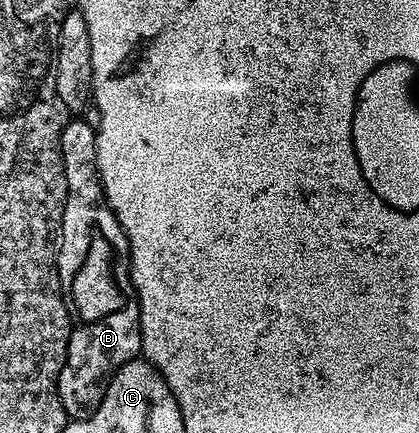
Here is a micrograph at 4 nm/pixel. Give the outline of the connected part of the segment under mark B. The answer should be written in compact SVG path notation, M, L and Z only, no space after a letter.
M82 119L72 120L76 121L65 122L64 131L60 135L60 151L66 180L66 203L62 211L60 243L68 243L68 237L72 237L72 209L78 209L78 213L90 213L92 221L100 225L102 233L106 233L102 237L102 243L112 243L112 267L122 267L124 281L116 282L120 283L120 301L116 302L116 311L106 311L104 315L92 319L84 319L84 315L77 317L80 323L75 324L70 331L73 338L70 361L110 361L110 365L118 368L118 361L123 364L126 360L133 360L142 351L138 299L134 295L134 284L130 282L130 248L116 215L106 205L106 196L102 194L102 184L96 167L95 126L91 122L89 125L86 121L78 121Z

